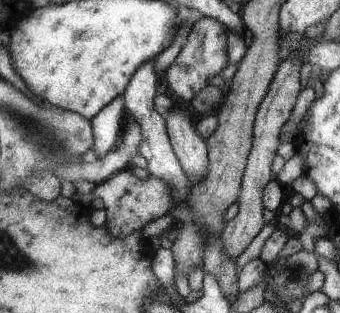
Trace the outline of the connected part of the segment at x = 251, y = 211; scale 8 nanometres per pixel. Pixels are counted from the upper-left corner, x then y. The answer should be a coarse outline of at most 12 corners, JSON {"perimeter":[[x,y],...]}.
{"perimeter":[[279,65],[254,124],[239,212],[221,234],[237,260],[265,228],[263,190],[308,66]]}

